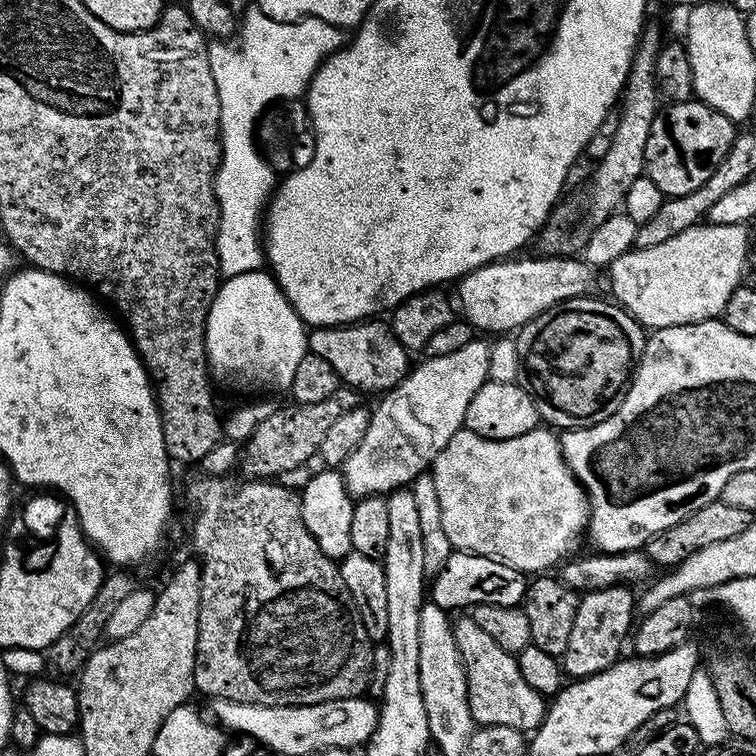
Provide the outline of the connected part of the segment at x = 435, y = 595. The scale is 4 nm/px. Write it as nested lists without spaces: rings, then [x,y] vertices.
[[[456,550],[450,558],[446,558],[446,566],[442,566],[439,574],[431,577],[430,600],[445,610],[471,610],[476,604],[517,606],[523,601],[528,585],[525,573],[514,566],[503,564],[501,560],[492,560],[488,556],[475,556],[473,552]]]

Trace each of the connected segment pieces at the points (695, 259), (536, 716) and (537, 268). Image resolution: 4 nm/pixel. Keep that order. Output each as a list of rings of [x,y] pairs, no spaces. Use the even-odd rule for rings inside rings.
[[[701,222],[690,226],[690,230],[682,230],[682,234],[677,234],[676,237],[668,239],[667,242],[661,242],[658,246],[653,246],[651,250],[633,247],[631,251],[622,254],[606,268],[606,273],[612,279],[611,299],[619,304],[620,307],[627,310],[641,326],[648,330],[665,328],[666,326],[674,326],[675,324],[697,324],[703,320],[717,319],[723,313],[726,302],[730,300],[730,294],[734,294],[734,290],[741,287],[742,281],[745,279],[750,259],[750,253],[748,253],[748,230],[750,230],[748,224],[713,224],[711,222]]]
[[[471,615],[461,616],[464,617],[453,623],[452,633],[466,670],[468,701],[473,721],[480,726],[510,726],[525,734],[535,732],[544,720],[546,697],[534,690],[534,686],[530,686],[526,678],[522,678],[522,670],[513,653],[502,650],[498,642],[493,642],[484,631],[478,630]]]
[[[546,256],[543,258],[535,258],[536,260],[516,260],[520,258],[504,258],[499,262],[493,262],[490,264],[485,264],[483,268],[475,268],[474,271],[469,272],[467,276],[463,277],[459,281],[458,287],[460,287],[460,304],[458,300],[458,308],[462,311],[463,319],[467,320],[469,324],[472,325],[473,329],[479,330],[480,328],[484,332],[496,332],[492,334],[508,334],[513,330],[519,330],[524,327],[524,325],[529,324],[532,319],[534,319],[538,314],[542,314],[546,310],[550,310],[556,304],[561,304],[563,300],[569,300],[575,296],[585,295],[589,291],[588,283],[592,280],[592,274],[594,274],[593,269],[580,258],[561,258],[559,256]]]

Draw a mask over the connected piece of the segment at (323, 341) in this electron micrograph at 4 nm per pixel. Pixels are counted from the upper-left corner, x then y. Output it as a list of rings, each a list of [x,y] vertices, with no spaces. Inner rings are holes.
[[[369,318],[363,322],[345,324],[338,328],[312,328],[308,332],[308,350],[318,354],[318,358],[322,358],[325,362],[330,362],[330,366],[334,366],[334,374],[338,374],[341,385],[354,388],[361,394],[367,394],[367,392],[386,393],[391,388],[395,388],[397,384],[401,384],[404,377],[408,375],[410,353],[407,348],[402,346],[402,342],[398,342],[391,327],[385,321],[383,324],[380,320],[383,319]]]

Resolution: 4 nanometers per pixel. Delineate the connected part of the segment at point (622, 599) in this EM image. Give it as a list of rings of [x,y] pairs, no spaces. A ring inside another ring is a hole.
[[[615,584],[580,596],[578,614],[574,614],[574,627],[562,657],[562,667],[569,677],[593,676],[621,659],[620,647],[633,631],[632,611],[635,613],[638,608],[637,597],[632,592],[627,584]]]

